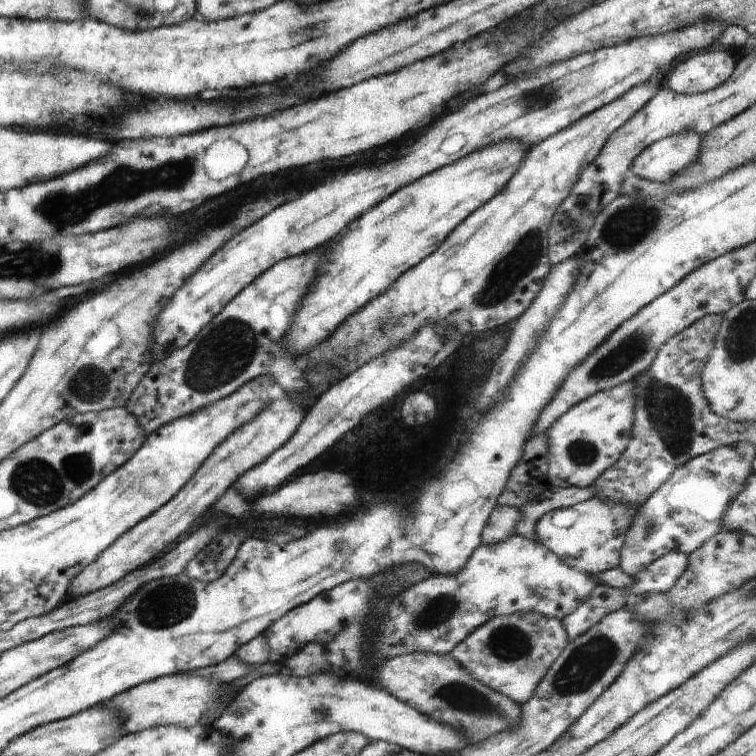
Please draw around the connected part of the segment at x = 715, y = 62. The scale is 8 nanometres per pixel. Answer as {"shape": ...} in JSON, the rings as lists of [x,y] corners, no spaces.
{"shape":[[[724,50],[686,56],[672,69],[667,88],[683,95],[703,93],[724,84],[734,72],[735,60]]]}

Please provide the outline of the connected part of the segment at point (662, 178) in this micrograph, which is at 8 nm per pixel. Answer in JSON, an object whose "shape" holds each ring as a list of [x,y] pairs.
{"shape":[[[672,135],[653,142],[635,158],[630,173],[654,182],[666,182],[697,161],[704,135]]]}

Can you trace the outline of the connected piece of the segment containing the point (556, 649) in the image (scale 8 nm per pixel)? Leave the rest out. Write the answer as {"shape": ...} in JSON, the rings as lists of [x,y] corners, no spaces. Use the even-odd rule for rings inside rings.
{"shape":[[[514,613],[487,620],[459,642],[450,656],[469,670],[475,679],[523,705],[534,694],[569,639],[560,619],[536,613]],[[534,662],[536,666],[530,668]]]}

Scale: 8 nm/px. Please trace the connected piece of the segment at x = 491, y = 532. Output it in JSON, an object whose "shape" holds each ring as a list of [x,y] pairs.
{"shape":[[[497,504],[490,513],[482,531],[482,543],[503,541],[516,534],[521,517],[520,509]]]}

